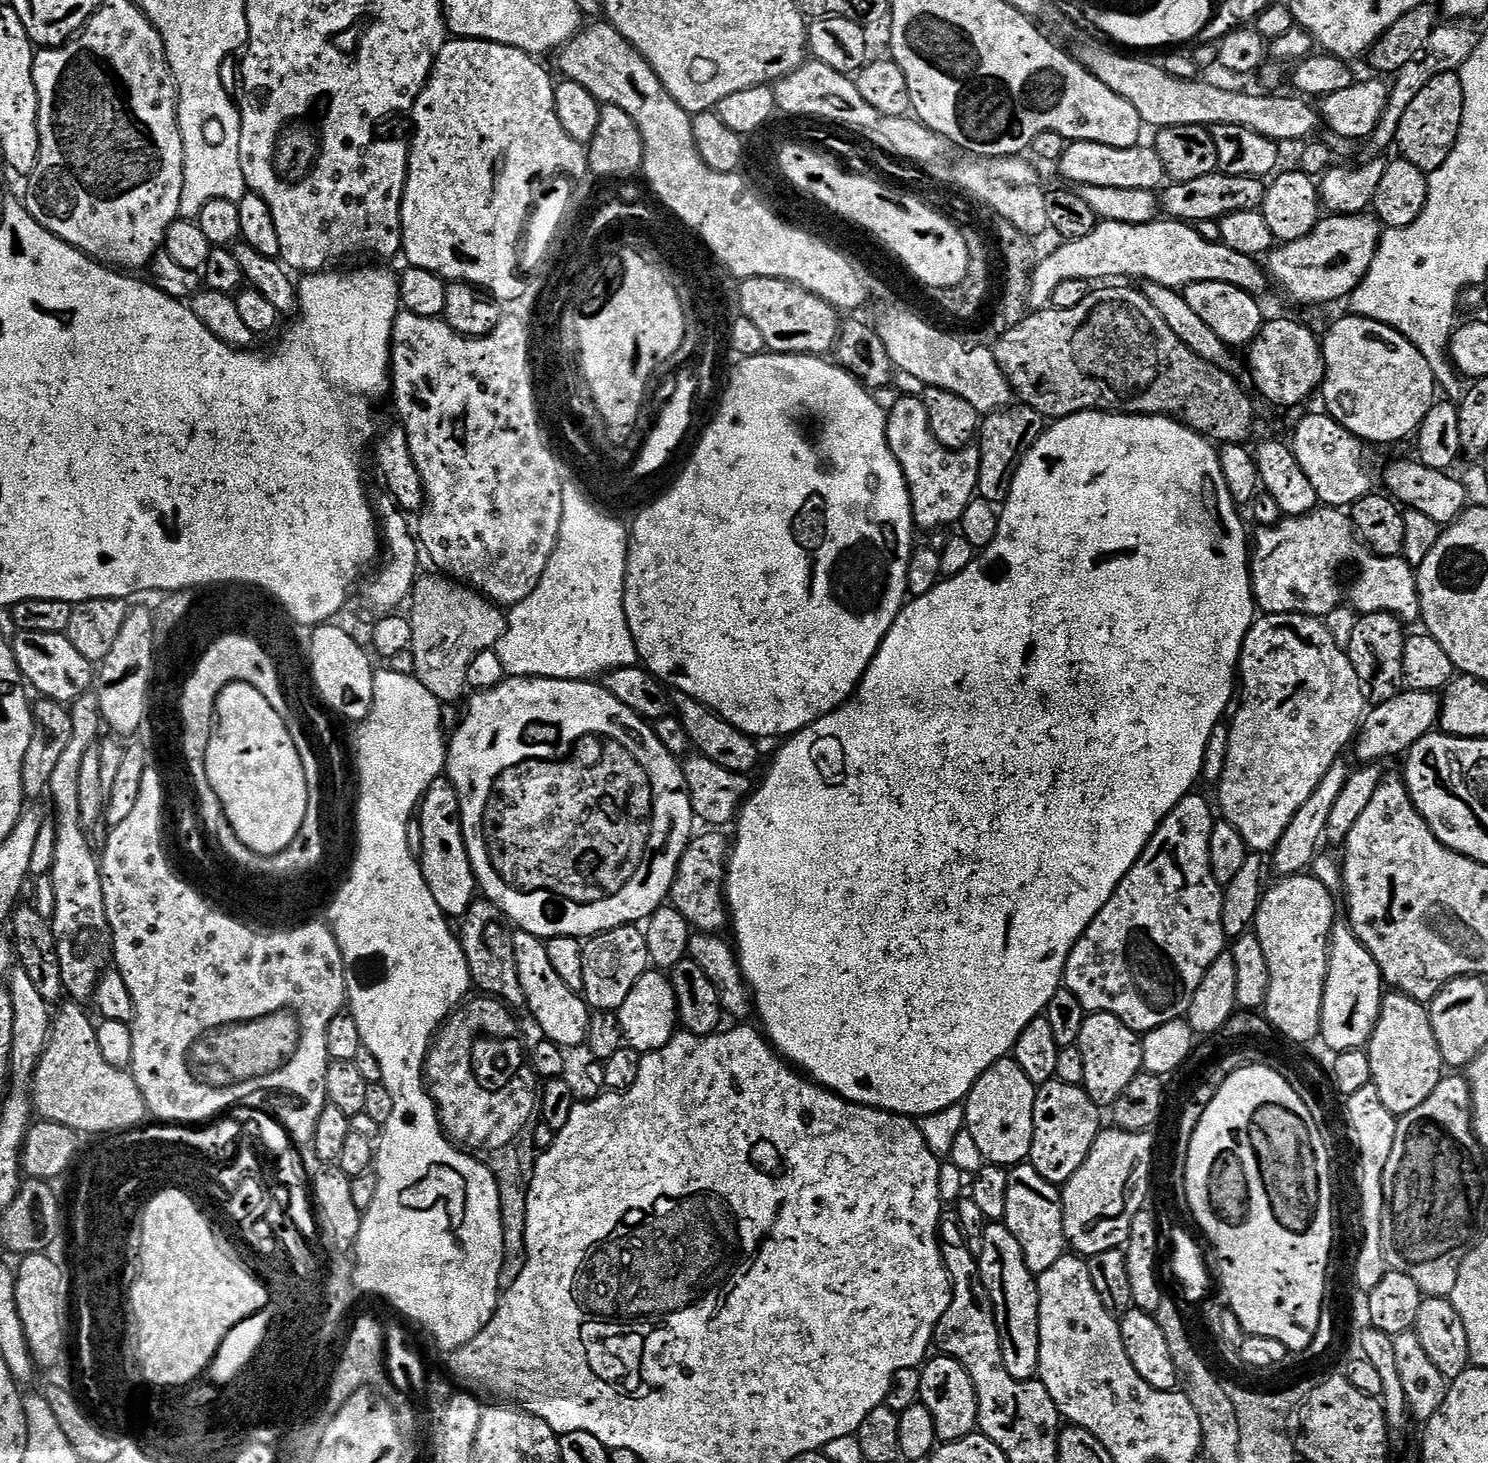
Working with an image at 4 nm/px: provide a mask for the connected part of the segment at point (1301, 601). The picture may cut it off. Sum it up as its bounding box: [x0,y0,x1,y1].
[1250,506,1420,622]

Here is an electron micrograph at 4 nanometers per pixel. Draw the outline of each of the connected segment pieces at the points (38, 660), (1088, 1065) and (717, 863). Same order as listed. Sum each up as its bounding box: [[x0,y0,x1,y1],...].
[[11,631,93,706],[1078,1012,1144,1106],[670,830,730,934]]

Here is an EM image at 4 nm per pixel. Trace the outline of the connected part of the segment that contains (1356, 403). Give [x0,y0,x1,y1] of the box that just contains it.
[1322,315,1437,445]

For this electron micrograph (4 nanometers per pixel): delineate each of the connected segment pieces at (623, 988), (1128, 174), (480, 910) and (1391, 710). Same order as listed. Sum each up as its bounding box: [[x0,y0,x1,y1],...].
[[582,924,649,1012],[1058,140,1166,190],[458,898,524,1010],[1354,690,1441,762]]

